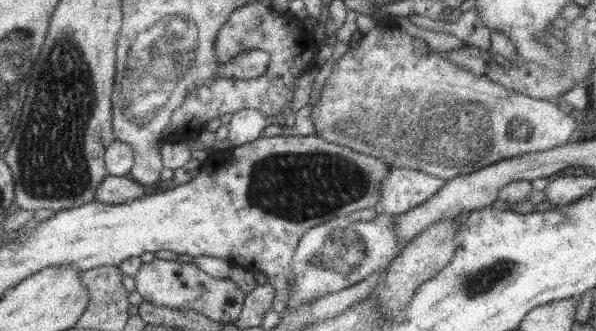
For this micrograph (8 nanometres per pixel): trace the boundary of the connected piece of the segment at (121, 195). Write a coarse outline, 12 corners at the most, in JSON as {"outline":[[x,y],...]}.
{"outline":[[106,175],[95,200],[122,204],[146,195],[130,176]]}

